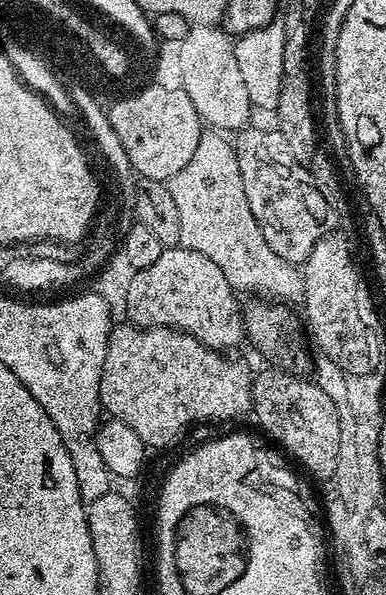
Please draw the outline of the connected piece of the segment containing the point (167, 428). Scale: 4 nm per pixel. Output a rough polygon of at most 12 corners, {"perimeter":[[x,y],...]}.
{"perimeter":[[177,328],[110,329],[105,415],[150,450],[252,408],[252,371]]}

